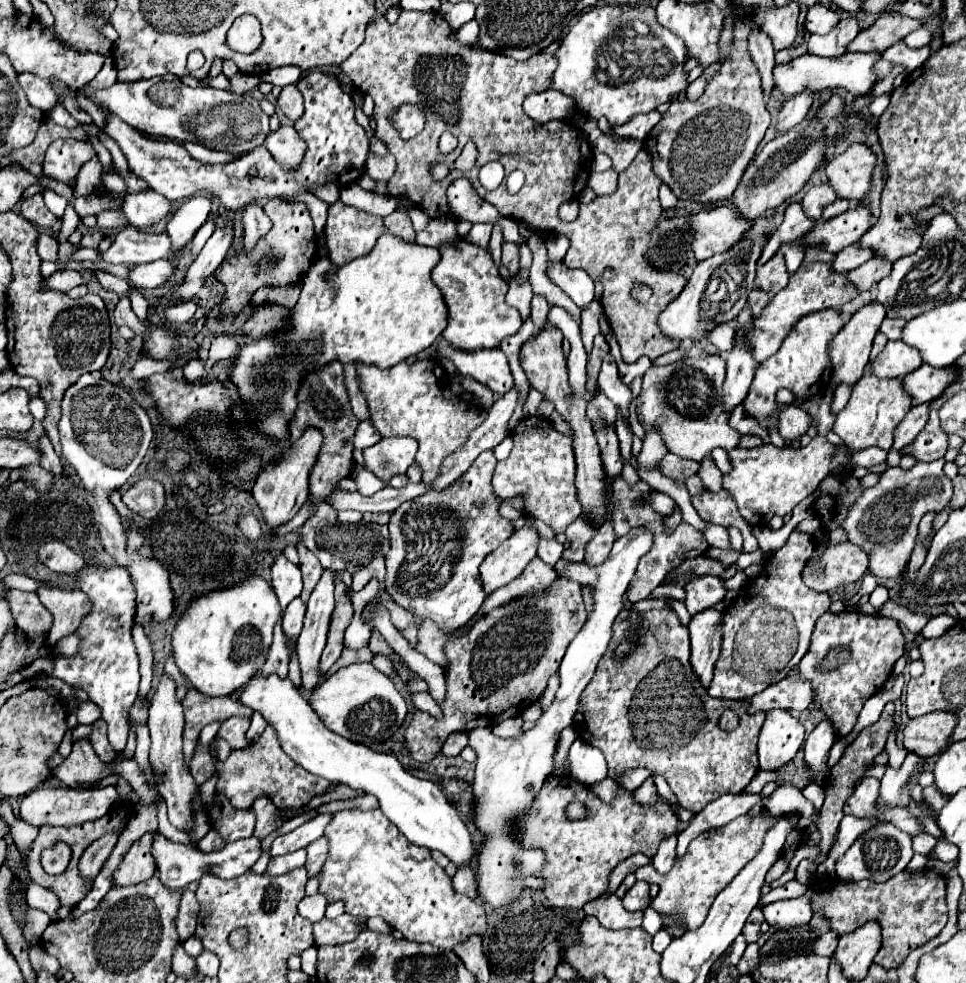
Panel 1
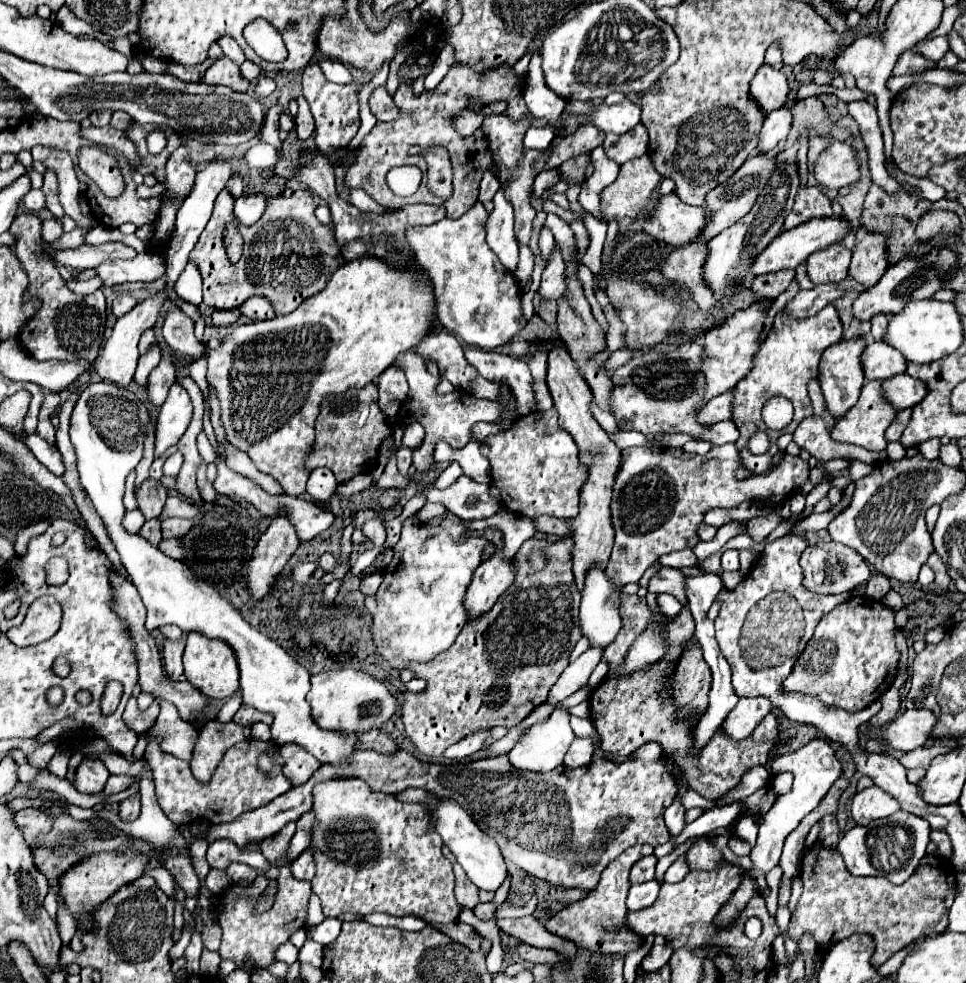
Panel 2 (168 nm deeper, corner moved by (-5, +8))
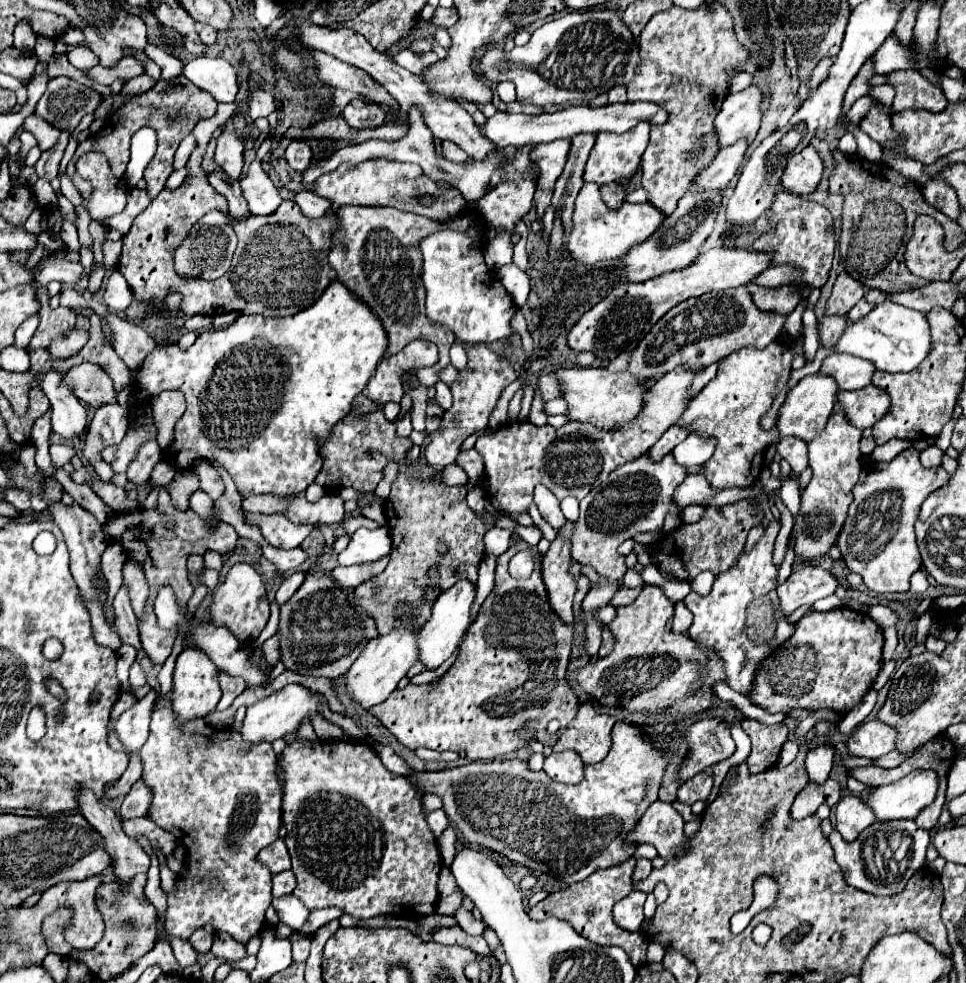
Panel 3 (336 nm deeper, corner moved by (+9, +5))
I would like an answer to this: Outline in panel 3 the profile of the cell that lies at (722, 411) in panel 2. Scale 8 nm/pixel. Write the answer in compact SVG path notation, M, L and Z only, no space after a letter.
M672 425L662 437L660 441L650 449L650 457L652 459L660 459L664 457L666 453L670 453L678 443L682 443L686 437L688 437L688 429L684 425Z

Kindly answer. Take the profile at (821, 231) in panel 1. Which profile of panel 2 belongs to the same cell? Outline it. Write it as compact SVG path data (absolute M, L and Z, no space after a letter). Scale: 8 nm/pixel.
M814 218L804 222L802 226L796 226L792 230L784 230L782 234L778 234L778 238L774 238L774 242L770 242L770 246L766 246L766 250L762 250L762 254L758 254L758 258L754 258L754 266L752 266L752 276L760 276L760 274L770 274L776 270L784 270L784 268L796 268L800 266L812 252L822 250L834 242L842 242L846 236L850 234L850 224L844 218Z

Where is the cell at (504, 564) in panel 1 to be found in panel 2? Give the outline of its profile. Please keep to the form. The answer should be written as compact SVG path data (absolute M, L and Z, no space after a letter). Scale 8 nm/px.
M500 550L490 560L482 562L476 568L464 596L468 622L474 622L474 618L480 618L488 610L492 610L494 602L500 598L500 594L504 594L504 590L512 584L512 580L514 580L514 564L510 560L504 560Z

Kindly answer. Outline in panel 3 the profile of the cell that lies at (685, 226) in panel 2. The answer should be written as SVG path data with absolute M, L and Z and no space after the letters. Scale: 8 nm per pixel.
M584 183L576 197L574 229L570 237L566 239L566 249L576 261L586 265L594 265L606 259L616 259L626 255L634 245L640 245L642 241L646 241L662 225L664 219L666 215L660 209L652 207L648 201L646 203L624 201L624 205L618 211L610 211L602 201L600 185Z

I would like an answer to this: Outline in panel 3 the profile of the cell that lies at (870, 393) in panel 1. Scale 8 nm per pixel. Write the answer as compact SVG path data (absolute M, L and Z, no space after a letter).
M838 409L828 419L824 433L812 439L812 443L808 443L810 467L814 475L808 487L802 491L800 515L794 521L796 555L802 561L812 561L820 555L828 555L830 545L836 543L840 525L844 523L848 505L852 503L852 487L856 485L860 473L860 439L862 431L848 421L842 409Z

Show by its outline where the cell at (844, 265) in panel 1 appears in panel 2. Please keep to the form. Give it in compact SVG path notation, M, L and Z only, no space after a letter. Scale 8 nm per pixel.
M834 244L822 248L806 260L806 274L814 284L822 282L840 282L848 276L852 252L844 244Z

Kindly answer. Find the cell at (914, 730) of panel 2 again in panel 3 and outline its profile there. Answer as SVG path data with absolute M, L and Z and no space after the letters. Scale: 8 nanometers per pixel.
M870 719L858 725L858 729L848 737L848 751L856 757L878 759L896 749L898 731L880 719Z

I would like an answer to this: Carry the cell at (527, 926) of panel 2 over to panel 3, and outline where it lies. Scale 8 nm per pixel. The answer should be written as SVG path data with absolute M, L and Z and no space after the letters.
M462 907L456 911L454 917L456 917L458 925L460 925L468 935L482 935L484 929L488 927L484 921L476 921L476 919L472 917L472 913L466 911L466 909L462 909Z

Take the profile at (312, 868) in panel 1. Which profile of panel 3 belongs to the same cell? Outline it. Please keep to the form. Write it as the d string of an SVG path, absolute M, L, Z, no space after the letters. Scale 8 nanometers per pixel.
M290 869L272 875L272 895L274 897L288 895L288 893L294 891L294 887L296 887L296 877L294 877L294 873Z

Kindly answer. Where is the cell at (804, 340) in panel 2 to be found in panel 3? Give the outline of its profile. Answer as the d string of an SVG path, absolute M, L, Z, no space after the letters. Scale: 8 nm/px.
M800 333L794 339L772 341L764 349L746 347L738 349L720 361L716 377L692 399L684 417L678 423L686 425L690 431L700 431L706 435L714 435L718 439L714 455L704 463L704 475L714 489L724 487L746 487L752 485L762 471L766 447L780 437L778 427L774 425L770 431L760 427L762 415L766 415L776 399L776 395L788 385L792 359L800 355L804 357L804 335Z

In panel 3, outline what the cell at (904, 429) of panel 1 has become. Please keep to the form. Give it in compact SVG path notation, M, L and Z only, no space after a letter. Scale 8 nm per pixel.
M864 429L864 437L860 441L860 451L862 451L862 455L872 455L874 449L876 449L876 441L872 437L872 429Z

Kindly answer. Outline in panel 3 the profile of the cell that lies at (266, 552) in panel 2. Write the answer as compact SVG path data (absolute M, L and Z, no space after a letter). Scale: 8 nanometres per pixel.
M244 561L232 565L224 583L218 585L214 591L214 599L210 605L212 621L216 621L218 625L228 625L228 629L232 629L240 637L240 641L244 641L244 645L252 645L266 627L268 615L270 603L266 599L266 585L262 575L256 571L254 565Z

